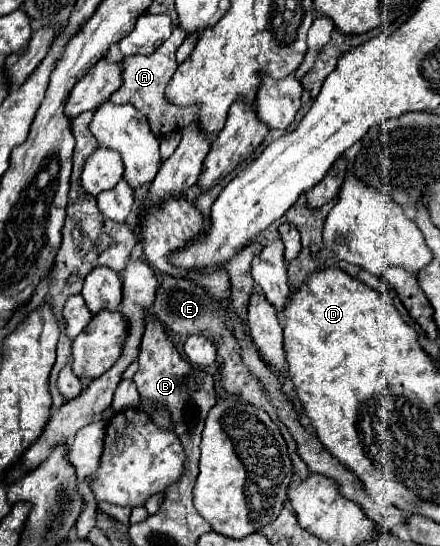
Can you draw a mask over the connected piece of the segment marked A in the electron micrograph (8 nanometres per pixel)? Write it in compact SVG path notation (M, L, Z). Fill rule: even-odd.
M176 27L174 33L170 35L170 39L160 49L156 49L152 55L148 55L148 57L146 55L142 55L142 57L140 55L124 57L124 61L122 61L124 83L120 85L120 89L116 93L110 95L112 103L130 103L140 113L144 113L148 123L150 123L152 133L158 135L158 137L180 131L180 129L192 125L192 121L196 119L196 105L176 107L176 105L170 105L164 99L164 89L166 89L166 85L170 83L170 79L176 71L176 49L180 47L182 41L184 41L184 31L180 27Z

